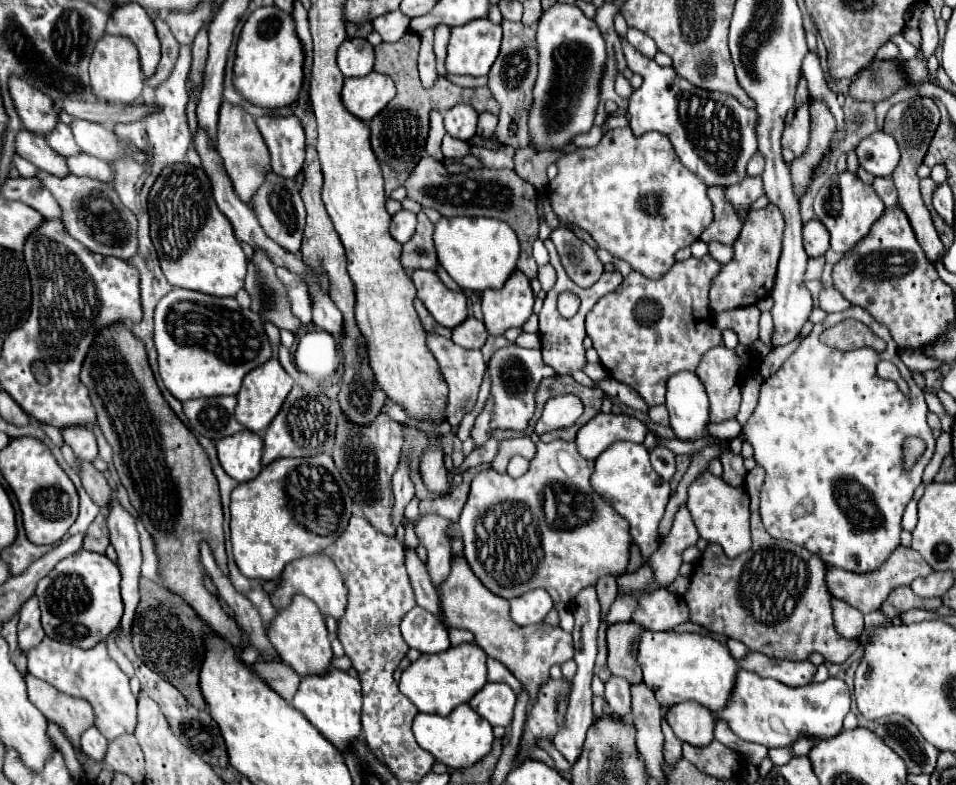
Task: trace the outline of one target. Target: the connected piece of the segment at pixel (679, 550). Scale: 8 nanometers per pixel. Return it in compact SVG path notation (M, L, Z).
M682 507L676 513L670 535L660 541L658 551L650 557L650 567L654 569L654 575L662 585L668 585L678 577L678 567L682 565L684 549L696 545L698 539L700 535L690 519L690 513L686 511L686 507Z

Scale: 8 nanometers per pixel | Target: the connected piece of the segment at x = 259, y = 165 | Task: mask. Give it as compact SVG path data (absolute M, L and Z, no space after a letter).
M222 103L220 119L218 119L216 149L224 161L224 169L234 185L236 195L250 205L250 197L254 197L258 185L266 181L266 173L272 173L272 169L270 169L270 153L266 149L266 143L262 141L262 135L258 133L254 119L242 107Z

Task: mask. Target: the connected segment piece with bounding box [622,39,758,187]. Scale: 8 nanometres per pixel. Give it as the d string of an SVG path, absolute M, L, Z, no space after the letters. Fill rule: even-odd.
M622 39L622 43L628 67L644 77L642 87L632 93L628 105L632 131L636 135L646 131L658 131L666 135L678 159L706 185L730 187L742 181L746 175L746 163L758 147L754 133L754 127L758 125L758 113L754 113L754 109L742 107L726 93L706 91L688 83L672 67L660 67L656 61L640 55L626 39Z

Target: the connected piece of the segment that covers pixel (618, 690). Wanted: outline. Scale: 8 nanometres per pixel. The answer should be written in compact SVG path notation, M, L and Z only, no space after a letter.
M610 677L606 683L606 701L612 707L612 711L630 721L632 719L632 701L630 701L630 683L622 677Z

